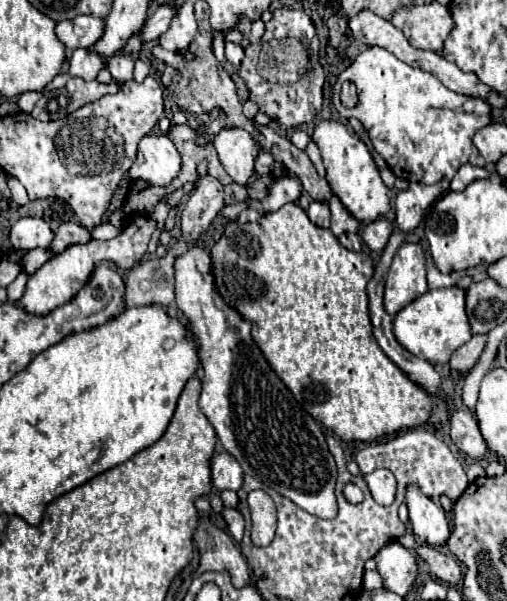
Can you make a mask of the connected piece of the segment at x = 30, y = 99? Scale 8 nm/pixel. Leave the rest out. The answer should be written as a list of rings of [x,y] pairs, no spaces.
[[[23,93],[23,95],[19,97],[19,101],[17,101],[19,109],[25,111],[25,113],[31,113],[31,111],[33,111],[33,105],[37,103],[37,99],[39,99],[41,95],[43,95],[43,93]]]

